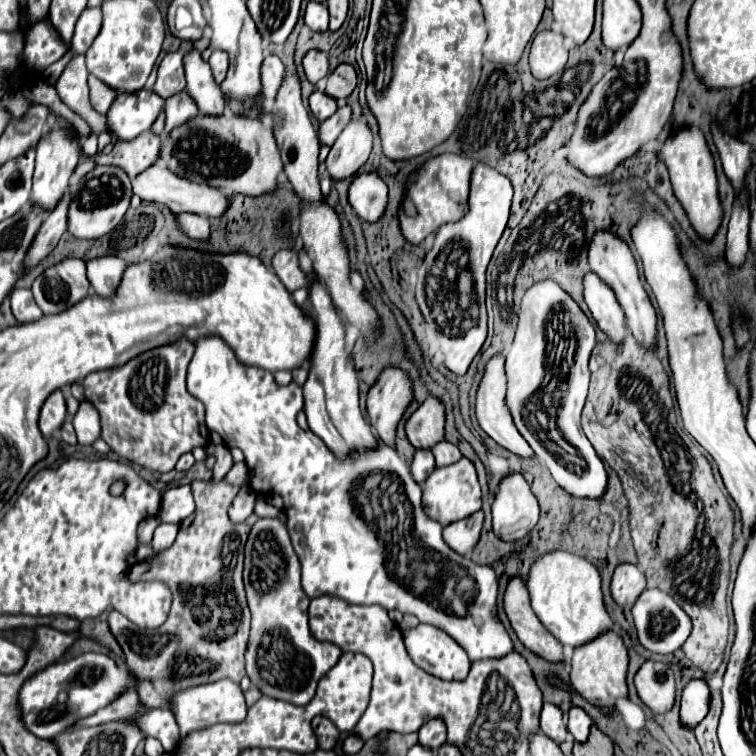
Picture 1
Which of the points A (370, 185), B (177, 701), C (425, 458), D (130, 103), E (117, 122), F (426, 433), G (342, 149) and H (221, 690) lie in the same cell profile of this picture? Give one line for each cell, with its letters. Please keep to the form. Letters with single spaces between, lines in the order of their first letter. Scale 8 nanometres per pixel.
A
B H
C
D E
F
G

